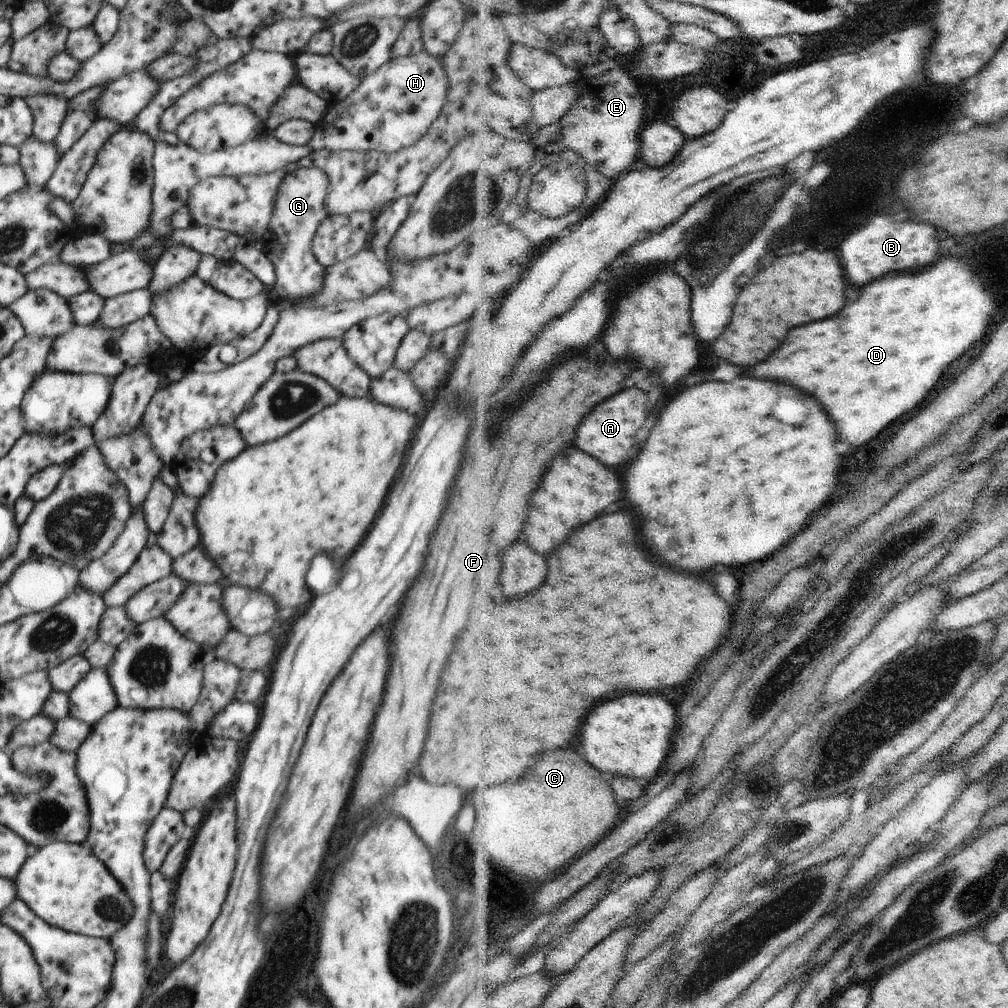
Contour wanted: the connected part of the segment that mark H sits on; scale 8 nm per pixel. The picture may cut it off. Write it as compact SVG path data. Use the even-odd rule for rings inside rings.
M425 49L402 58L391 58L376 72L361 79L360 86L356 86L342 102L327 102L322 120L314 124L314 134L308 144L312 151L326 149L338 152L342 150L370 152L380 150L390 155L391 152L398 152L402 148L418 143L418 140L430 128L430 124L440 116L442 106L446 102L448 78L438 58L428 54Z

